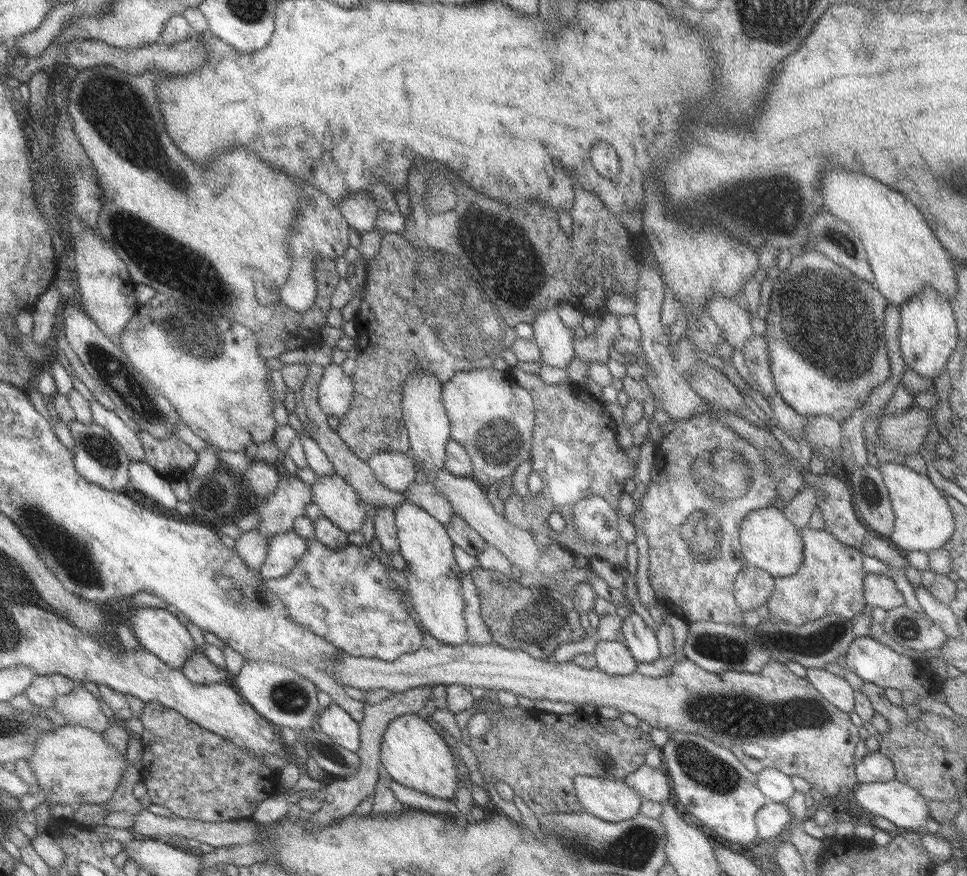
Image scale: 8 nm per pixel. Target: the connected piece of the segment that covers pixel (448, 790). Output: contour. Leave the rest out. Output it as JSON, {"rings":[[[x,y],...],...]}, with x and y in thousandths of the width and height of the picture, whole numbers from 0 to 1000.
{"rings":[[[423,814],[400,825],[394,839],[391,865],[397,881],[410,895],[447,911],[468,914],[475,888],[463,853],[464,846],[459,845],[440,821]]]}

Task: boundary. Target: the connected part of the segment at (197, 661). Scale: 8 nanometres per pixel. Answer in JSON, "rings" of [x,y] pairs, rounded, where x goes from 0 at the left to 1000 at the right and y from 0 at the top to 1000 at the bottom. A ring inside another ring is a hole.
{"rings":[[[209,743],[198,745],[188,760],[189,772],[203,782],[230,780],[235,769],[233,765],[218,757]]]}

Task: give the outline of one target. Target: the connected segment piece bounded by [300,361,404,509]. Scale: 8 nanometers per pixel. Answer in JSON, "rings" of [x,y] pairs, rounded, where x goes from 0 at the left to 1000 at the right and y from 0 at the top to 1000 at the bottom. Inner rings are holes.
{"rings":[[[329,412],[325,414],[320,414],[316,417],[317,420],[317,430],[315,430],[315,435],[313,435],[313,442],[311,442],[310,449],[310,458],[312,460],[313,468],[315,468],[315,474],[317,474],[317,481],[320,481],[321,490],[319,492],[317,498],[322,498],[322,500],[330,508],[330,511],[334,515],[334,518],[338,522],[338,525],[342,527],[342,532],[344,532],[344,540],[349,542],[351,546],[355,546],[367,562],[369,562],[369,566],[381,578],[388,579],[400,579],[403,581],[407,581],[411,576],[414,576],[418,572],[418,566],[416,563],[406,562],[404,559],[400,559],[388,543],[386,543],[386,539],[382,537],[380,529],[371,524],[371,522],[367,521],[367,517],[363,516],[357,506],[350,499],[350,497],[340,490],[338,484],[338,475],[334,473],[331,468],[331,465],[328,460],[327,454],[327,445],[328,439],[330,438],[334,418]]]}

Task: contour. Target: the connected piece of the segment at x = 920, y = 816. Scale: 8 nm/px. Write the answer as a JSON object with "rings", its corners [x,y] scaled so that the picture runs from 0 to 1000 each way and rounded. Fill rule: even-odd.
{"rings":[[[929,892],[886,894],[880,902],[884,919],[897,925],[904,932],[917,935],[928,944],[928,947],[952,950],[958,936],[961,936],[960,920],[958,914],[945,901]]]}

